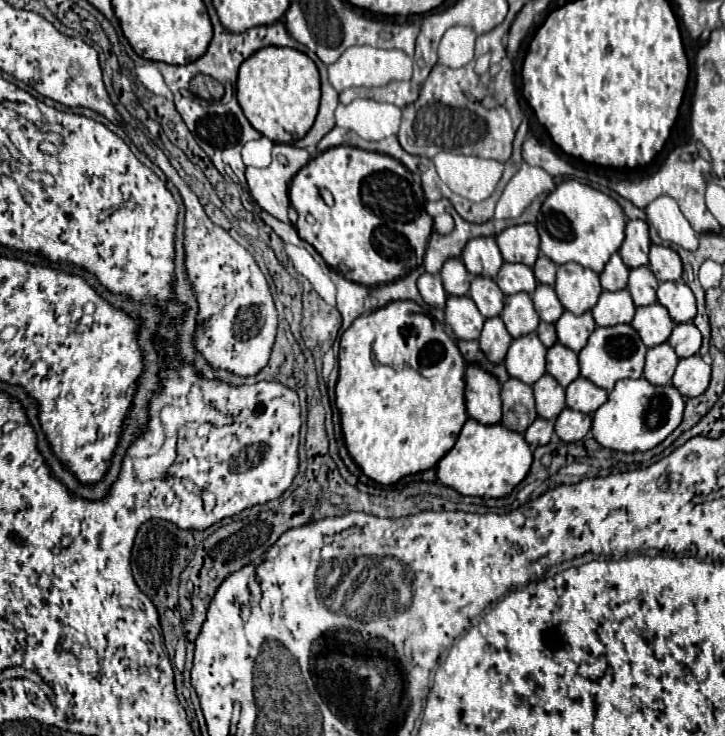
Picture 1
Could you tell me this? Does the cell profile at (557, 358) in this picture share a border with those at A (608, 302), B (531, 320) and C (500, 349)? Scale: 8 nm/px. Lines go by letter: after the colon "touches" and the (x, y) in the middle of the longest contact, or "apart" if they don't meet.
A: apart
B: apart
C: apart

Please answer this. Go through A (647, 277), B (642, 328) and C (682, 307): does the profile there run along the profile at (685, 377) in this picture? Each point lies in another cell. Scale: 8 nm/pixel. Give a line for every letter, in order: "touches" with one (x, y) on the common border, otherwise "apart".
A: apart
B: apart
C: apart

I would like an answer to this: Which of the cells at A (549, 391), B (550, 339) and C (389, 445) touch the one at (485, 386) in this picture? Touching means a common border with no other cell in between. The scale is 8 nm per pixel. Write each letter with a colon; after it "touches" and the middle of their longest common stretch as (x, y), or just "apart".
A: apart
B: apart
C: touches (464, 392)

